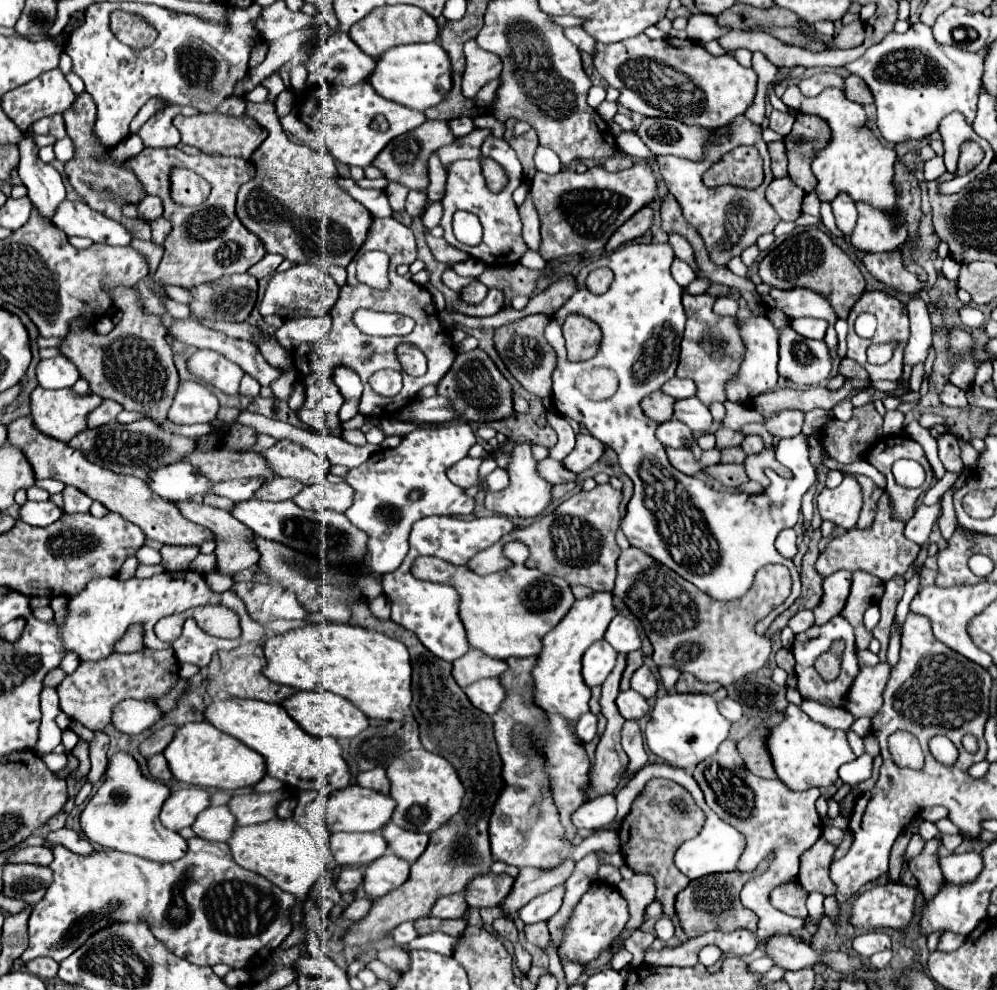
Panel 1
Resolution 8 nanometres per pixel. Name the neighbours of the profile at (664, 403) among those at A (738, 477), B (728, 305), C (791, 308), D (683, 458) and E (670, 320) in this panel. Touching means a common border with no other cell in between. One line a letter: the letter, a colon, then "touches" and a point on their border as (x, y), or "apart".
A: apart
B: apart
C: apart
D: apart
E: touches (644, 411)

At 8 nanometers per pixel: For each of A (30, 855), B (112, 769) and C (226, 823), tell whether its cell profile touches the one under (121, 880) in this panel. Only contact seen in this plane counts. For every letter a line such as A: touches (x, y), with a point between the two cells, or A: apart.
A: touches (53, 857)
B: touches (146, 857)
C: touches (210, 839)

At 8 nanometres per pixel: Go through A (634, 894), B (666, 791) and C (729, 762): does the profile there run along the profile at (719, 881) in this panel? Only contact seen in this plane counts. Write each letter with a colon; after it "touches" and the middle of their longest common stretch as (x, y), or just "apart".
A: apart
B: touches (676, 895)
C: touches (742, 887)

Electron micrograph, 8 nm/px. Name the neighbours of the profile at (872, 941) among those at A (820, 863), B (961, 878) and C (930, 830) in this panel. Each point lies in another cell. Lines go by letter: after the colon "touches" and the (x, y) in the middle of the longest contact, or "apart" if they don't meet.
A: apart
B: apart
C: apart

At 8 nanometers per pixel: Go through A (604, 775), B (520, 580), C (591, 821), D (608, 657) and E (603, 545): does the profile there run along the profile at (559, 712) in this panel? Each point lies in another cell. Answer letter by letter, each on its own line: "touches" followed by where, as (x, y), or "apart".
A: touches (586, 782)
B: touches (554, 627)
C: touches (573, 814)
D: touches (581, 664)
E: touches (603, 591)

